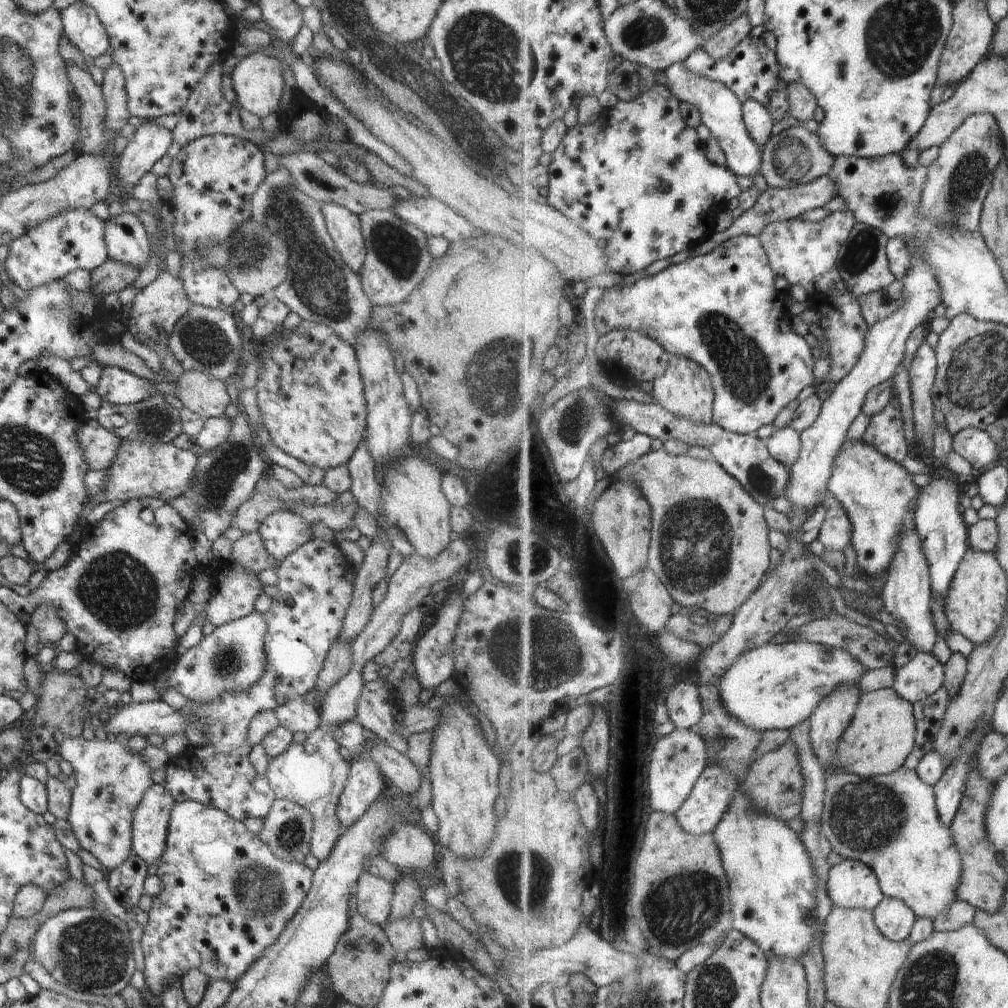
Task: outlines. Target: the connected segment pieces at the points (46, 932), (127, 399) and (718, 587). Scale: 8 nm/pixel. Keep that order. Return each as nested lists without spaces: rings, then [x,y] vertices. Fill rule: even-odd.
[[[93,906],[66,909],[51,916],[34,935],[34,955],[60,984],[68,984],[74,992],[111,997],[121,994],[136,972],[132,955],[129,924],[110,912],[100,913]]]
[[[113,365],[102,366],[96,392],[103,401],[115,405],[131,405],[148,400],[156,390],[146,379]]]
[[[662,448],[659,451],[650,451],[637,461],[626,465],[626,467],[622,467],[619,470],[618,477],[626,478],[626,480],[636,483],[653,504],[654,534],[648,566],[656,572],[662,579],[662,582],[666,583],[673,597],[682,607],[699,606],[717,617],[724,616],[724,614],[736,612],[734,610],[748,601],[765,582],[767,578],[766,572],[768,572],[768,568],[770,568],[770,564],[772,564],[770,552],[772,552],[773,549],[772,546],[770,546],[770,526],[768,526],[768,522],[766,522],[765,505],[758,501],[757,498],[754,498],[754,495],[750,494],[750,491],[746,490],[746,487],[733,474],[730,474],[729,471],[726,470],[726,467],[722,467],[717,460],[697,459],[688,454],[676,456],[670,454],[665,448]]]

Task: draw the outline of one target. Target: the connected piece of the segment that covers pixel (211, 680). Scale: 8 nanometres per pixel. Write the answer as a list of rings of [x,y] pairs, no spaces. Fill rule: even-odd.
[[[254,611],[248,616],[216,627],[200,643],[181,655],[169,674],[167,687],[174,688],[189,702],[214,702],[226,690],[247,690],[262,676],[266,666],[264,637],[267,624],[262,613]]]

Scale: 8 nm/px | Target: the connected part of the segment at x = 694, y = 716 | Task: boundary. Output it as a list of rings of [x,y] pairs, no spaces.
[[[680,682],[667,698],[666,705],[670,718],[678,729],[699,726],[705,717],[700,686],[694,682]]]

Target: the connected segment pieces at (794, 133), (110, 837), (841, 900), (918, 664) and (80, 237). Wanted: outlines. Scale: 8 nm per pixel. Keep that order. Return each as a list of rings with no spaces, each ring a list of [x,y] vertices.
[[[802,126],[784,129],[770,139],[763,152],[761,168],[769,187],[786,188],[794,185],[808,185],[823,176],[830,175],[836,157],[822,144],[818,132],[810,132]]]
[[[101,733],[93,740],[86,740],[82,735],[66,738],[65,742],[61,742],[58,746],[58,751],[64,760],[72,764],[76,774],[77,786],[72,791],[67,821],[73,828],[79,847],[88,850],[102,864],[102,867],[110,872],[123,865],[134,854],[131,822],[134,809],[142,800],[143,794],[150,788],[150,785],[154,784],[150,779],[153,770],[142,760],[140,752],[133,752]]]
[[[844,859],[831,868],[829,893],[835,906],[871,911],[876,910],[885,897],[881,879],[873,867],[854,859]]]
[[[920,651],[907,665],[896,670],[894,688],[916,704],[936,694],[946,679],[946,664],[942,664],[934,654]]]
[[[74,209],[42,222],[8,246],[6,276],[25,293],[64,278],[78,268],[92,272],[109,259],[105,243],[105,222],[91,210]]]

